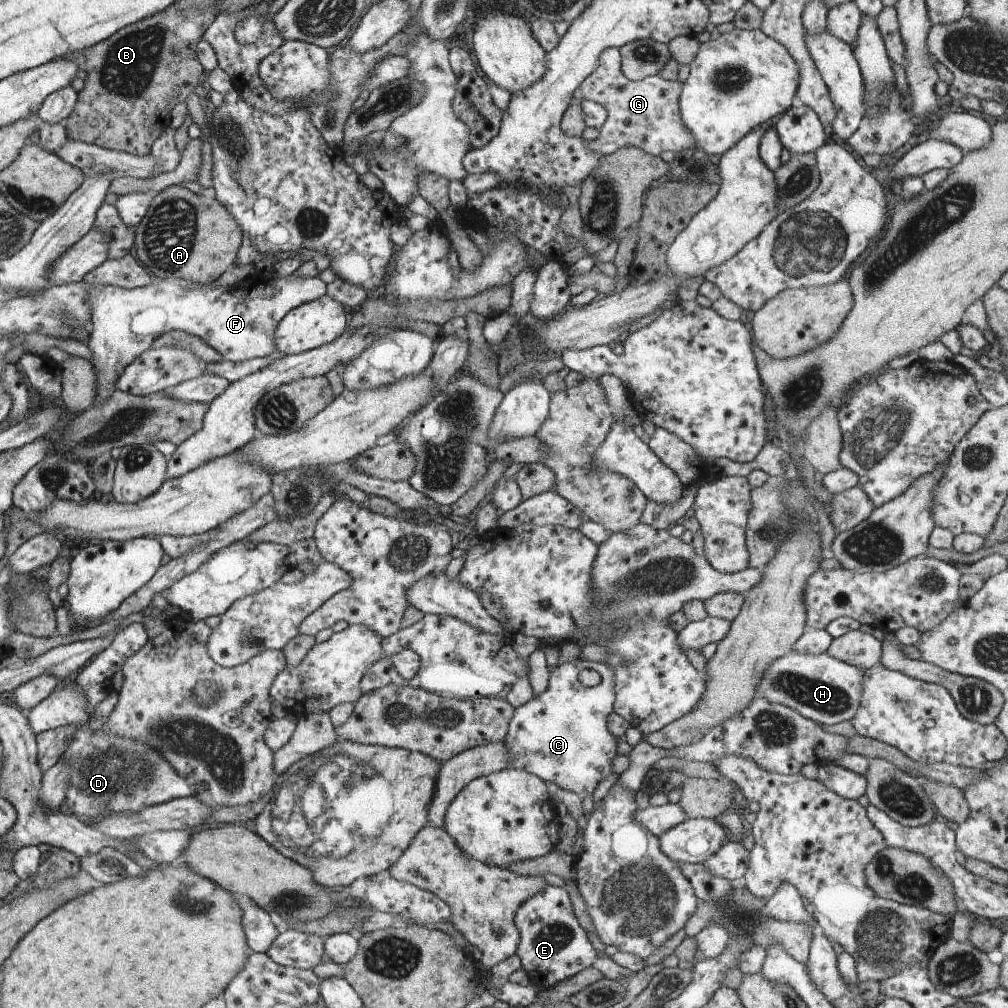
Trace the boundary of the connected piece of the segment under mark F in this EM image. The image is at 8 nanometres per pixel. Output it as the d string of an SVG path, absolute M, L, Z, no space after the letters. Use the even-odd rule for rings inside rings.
M261 271L230 288L212 286L185 290L176 280L165 279L154 279L145 287L135 289L88 286L92 330L86 343L97 376L96 400L92 407L110 398L121 372L150 349L153 340L170 330L182 330L201 338L221 354L224 361L239 363L262 358L277 349L277 326L290 310L326 295L326 284L317 276L301 278L292 274L274 279L272 274Z

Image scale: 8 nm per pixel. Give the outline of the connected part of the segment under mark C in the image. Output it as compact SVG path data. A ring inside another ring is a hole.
M576 659L552 668L547 689L538 697L532 697L530 702L515 709L511 718L504 740L511 754L510 767L527 770L546 782L550 780L561 789L576 792L581 798L592 796L596 786L621 767L624 760L625 748L622 741L615 737L607 727L608 717L614 710L614 677L614 671L606 663L598 661ZM584 668L596 670L601 676L600 684L592 688L582 686L578 680L578 674Z

